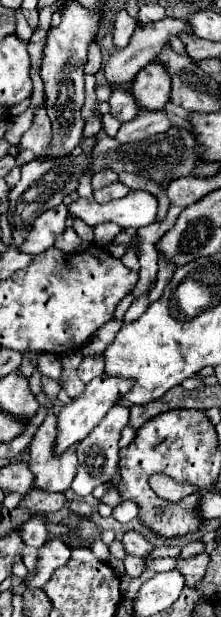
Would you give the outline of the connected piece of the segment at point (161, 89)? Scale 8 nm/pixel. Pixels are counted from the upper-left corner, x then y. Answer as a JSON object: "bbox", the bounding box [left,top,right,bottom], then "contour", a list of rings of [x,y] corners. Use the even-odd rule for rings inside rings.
{"bbox":[132,61,172,109],"contour":[[[152,61],[134,77],[132,95],[136,95],[142,109],[164,109],[170,101],[170,87],[172,79],[164,63]]]}

